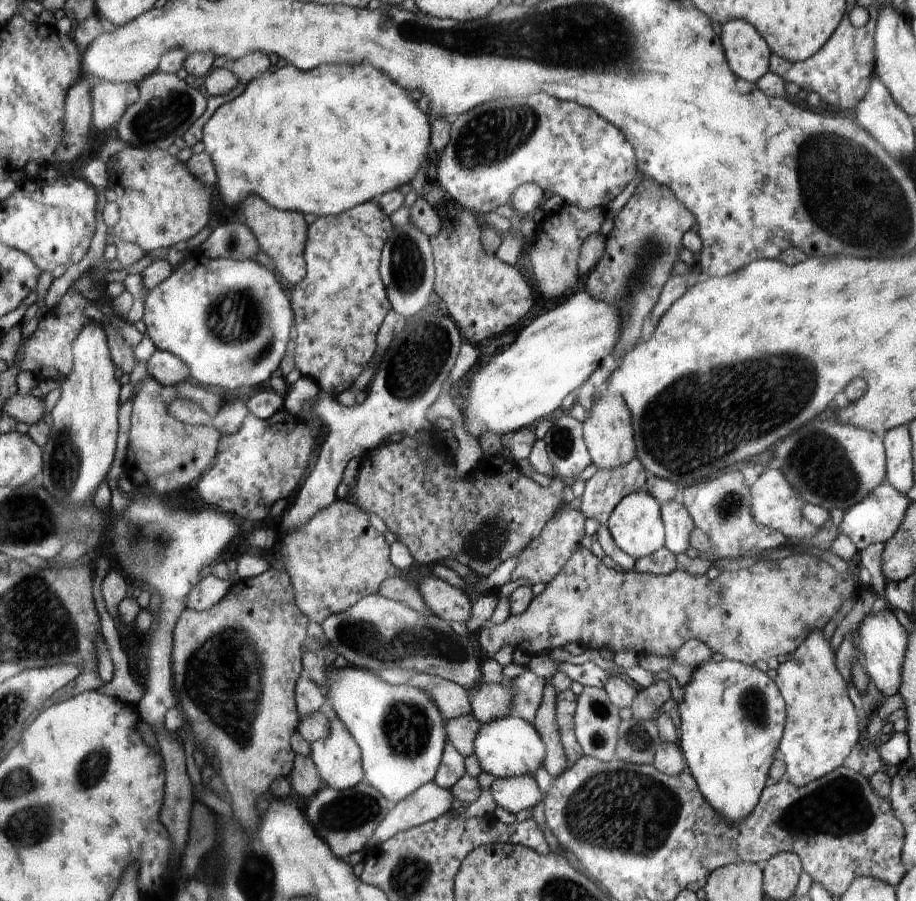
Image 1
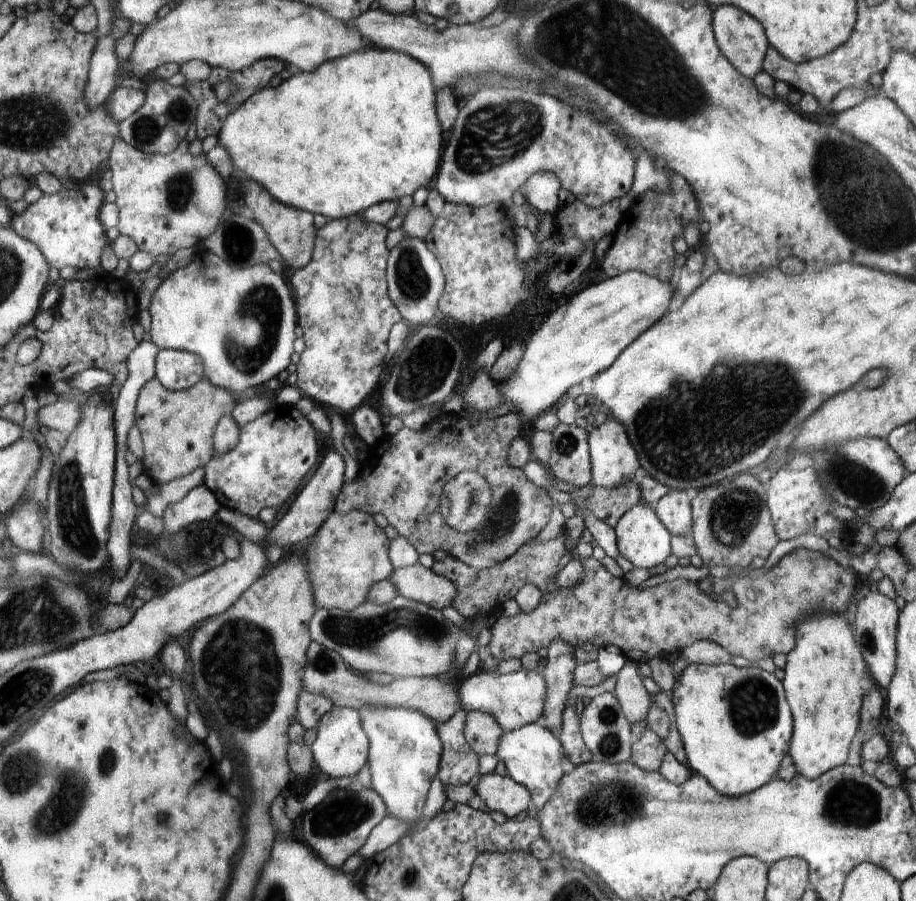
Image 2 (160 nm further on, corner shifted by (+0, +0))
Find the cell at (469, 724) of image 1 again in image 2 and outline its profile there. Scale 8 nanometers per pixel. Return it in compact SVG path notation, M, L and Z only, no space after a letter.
M467 712L466 738L479 755L496 756L504 734L501 724L490 713Z

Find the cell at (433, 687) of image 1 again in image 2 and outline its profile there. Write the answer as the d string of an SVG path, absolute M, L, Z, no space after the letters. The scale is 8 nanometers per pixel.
M312 642L308 648L302 684L304 684L304 690L309 693L330 698L336 707L350 707L358 711L367 707L370 709L404 707L429 716L438 724L446 722L458 709L462 709L460 699L448 681L442 681L438 677L404 677L395 679L387 685L368 682L352 674L337 652L325 649L317 642Z

